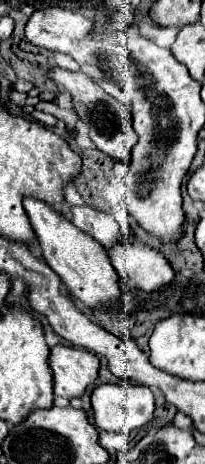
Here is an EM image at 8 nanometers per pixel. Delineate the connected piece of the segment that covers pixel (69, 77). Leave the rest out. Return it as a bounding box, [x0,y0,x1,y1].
[47,66,137,164]

